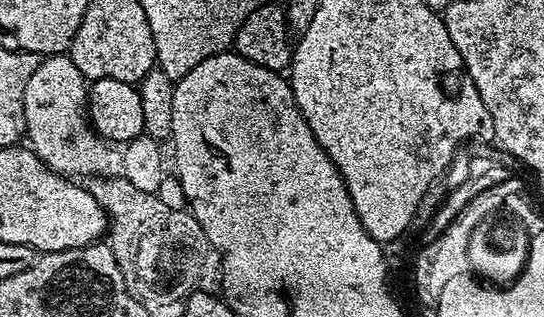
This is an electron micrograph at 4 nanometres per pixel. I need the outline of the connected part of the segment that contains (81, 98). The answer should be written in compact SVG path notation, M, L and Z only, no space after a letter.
M69 55L39 59L36 74L32 74L28 86L24 86L25 139L36 155L60 176L109 178L119 175L119 153L114 153L115 149L95 132L86 115L87 91L86 76L76 70L76 62L72 62Z

